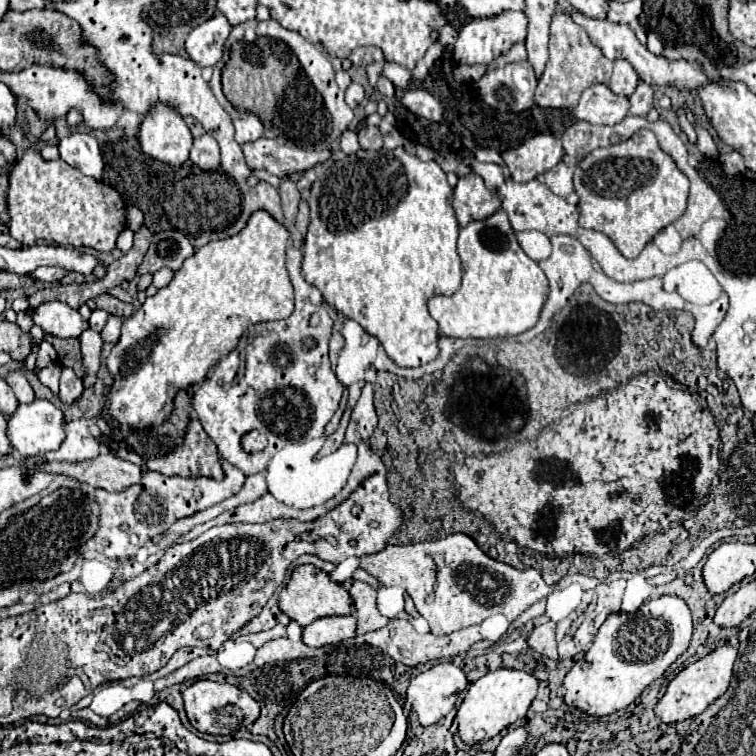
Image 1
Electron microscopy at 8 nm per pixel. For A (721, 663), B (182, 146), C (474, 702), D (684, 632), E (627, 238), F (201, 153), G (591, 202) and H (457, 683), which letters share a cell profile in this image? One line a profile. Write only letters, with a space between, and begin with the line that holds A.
A
B
C
D
E G
F
H

